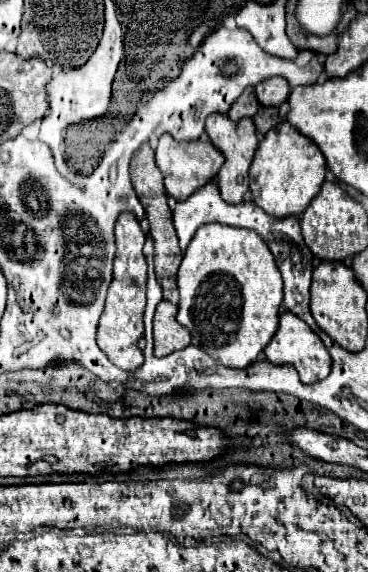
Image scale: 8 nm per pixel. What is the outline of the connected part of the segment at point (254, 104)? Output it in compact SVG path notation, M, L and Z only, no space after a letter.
M247 88L247 90L239 96L239 100L235 100L235 104L231 106L231 110L229 110L227 116L229 116L231 120L239 122L239 120L243 120L243 118L253 118L257 110L259 110L259 102L257 102L257 98L255 98L255 92L253 92L253 88Z

